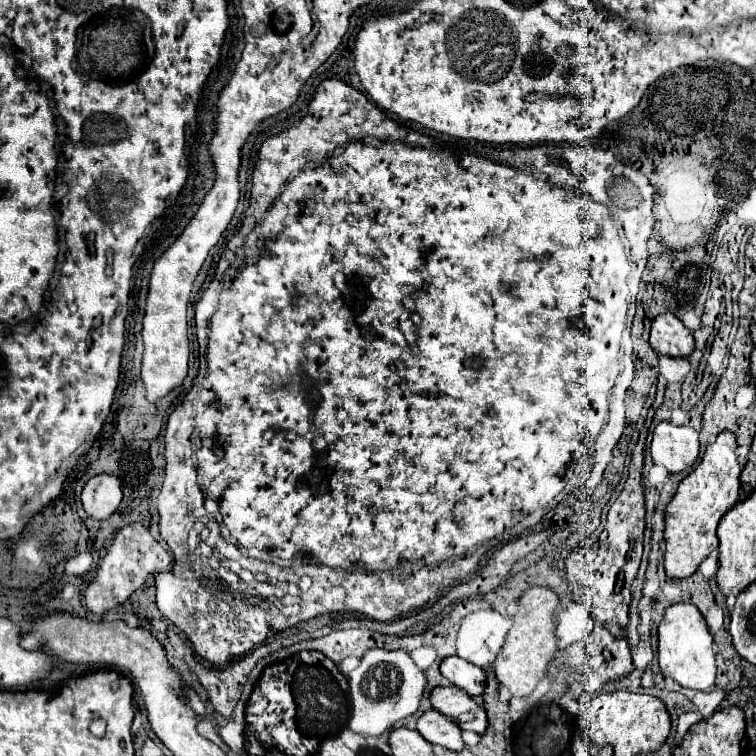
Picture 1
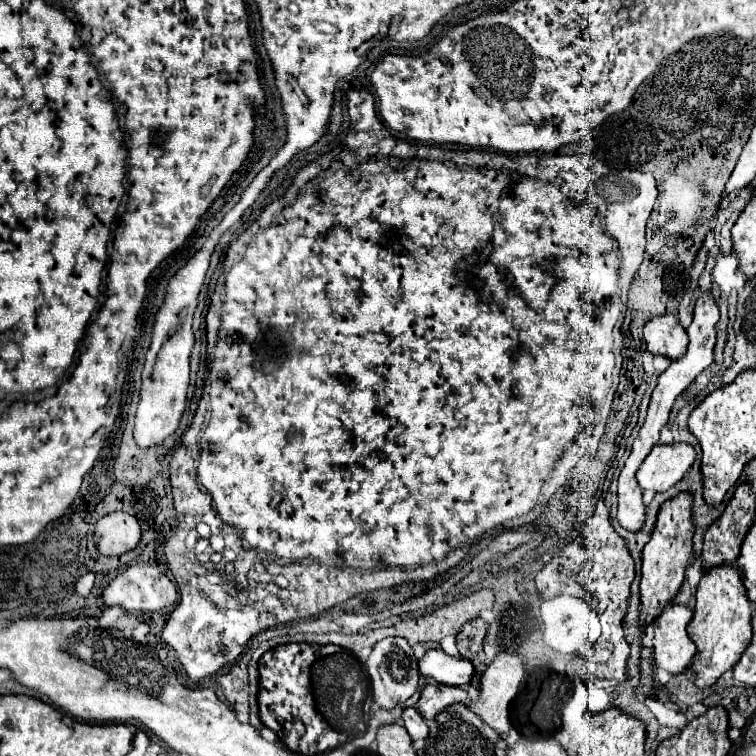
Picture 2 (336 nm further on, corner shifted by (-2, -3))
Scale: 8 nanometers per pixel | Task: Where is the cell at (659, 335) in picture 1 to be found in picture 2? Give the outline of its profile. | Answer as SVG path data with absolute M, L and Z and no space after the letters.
M668 313L662 317L654 317L644 325L644 343L646 349L654 355L678 359L688 347L688 335L678 317Z

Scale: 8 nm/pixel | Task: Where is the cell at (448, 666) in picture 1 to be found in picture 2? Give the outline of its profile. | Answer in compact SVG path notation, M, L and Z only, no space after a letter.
M430 649L420 661L418 661L420 673L426 677L432 677L440 685L454 685L462 687L472 681L474 669L468 659L462 657L450 657L442 649Z

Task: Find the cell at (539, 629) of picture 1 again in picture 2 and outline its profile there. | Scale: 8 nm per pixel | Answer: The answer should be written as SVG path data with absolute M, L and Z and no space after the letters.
M502 651L496 655L496 659L486 667L484 675L482 675L482 681L480 681L480 699L474 701L470 705L470 709L484 721L488 723L500 737L506 737L512 723L510 723L510 717L508 717L508 705L510 701L516 697L518 689L520 689L520 683L524 679L524 657L520 653L510 653L510 651Z

